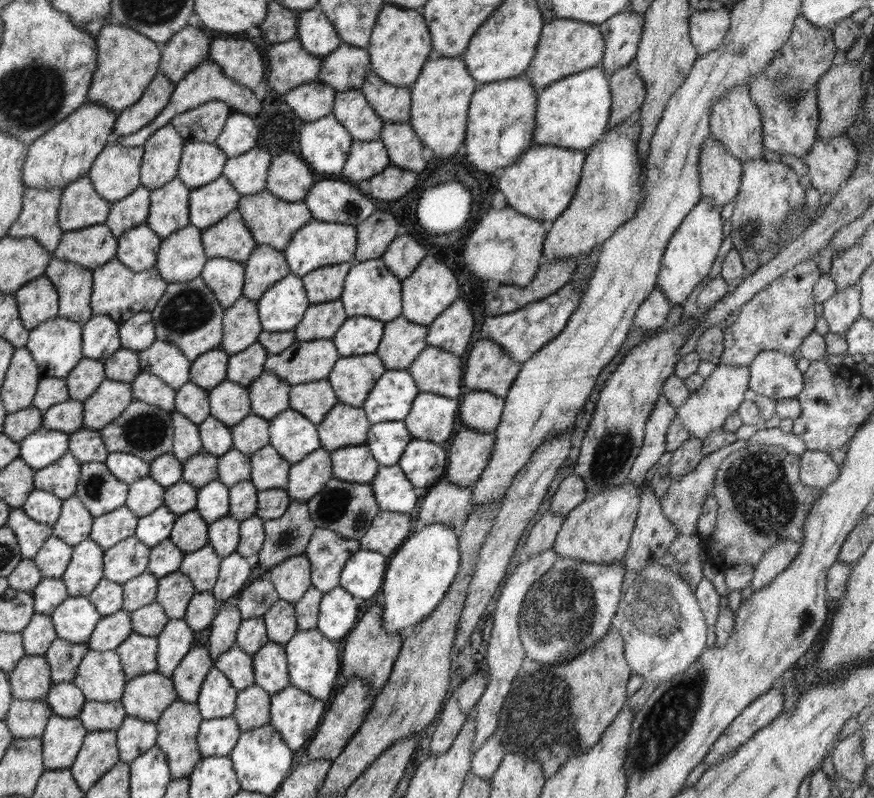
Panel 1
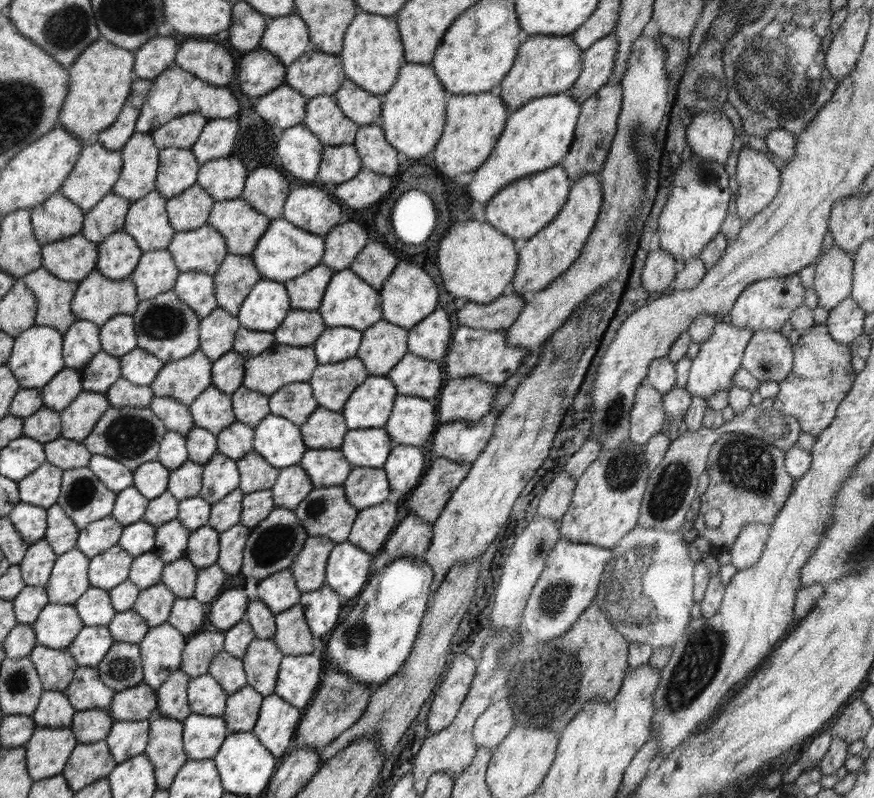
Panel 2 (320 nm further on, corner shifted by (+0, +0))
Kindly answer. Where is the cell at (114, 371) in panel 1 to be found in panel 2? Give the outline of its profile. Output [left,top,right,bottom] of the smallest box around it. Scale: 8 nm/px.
[80,350,121,393]

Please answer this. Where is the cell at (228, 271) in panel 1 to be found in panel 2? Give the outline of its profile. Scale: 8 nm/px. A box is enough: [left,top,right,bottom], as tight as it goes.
[173,270,218,319]

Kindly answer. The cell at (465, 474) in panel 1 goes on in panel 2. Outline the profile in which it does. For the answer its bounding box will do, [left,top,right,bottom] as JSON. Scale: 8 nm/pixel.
[407,456,470,525]

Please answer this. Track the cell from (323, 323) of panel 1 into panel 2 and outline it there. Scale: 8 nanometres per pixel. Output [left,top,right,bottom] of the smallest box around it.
[272,309,326,347]

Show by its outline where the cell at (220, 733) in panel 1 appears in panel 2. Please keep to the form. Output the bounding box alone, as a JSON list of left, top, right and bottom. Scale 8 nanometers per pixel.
[183,713,229,761]

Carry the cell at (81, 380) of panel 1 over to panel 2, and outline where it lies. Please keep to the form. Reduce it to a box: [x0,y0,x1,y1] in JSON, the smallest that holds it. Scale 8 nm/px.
[41,367,83,413]

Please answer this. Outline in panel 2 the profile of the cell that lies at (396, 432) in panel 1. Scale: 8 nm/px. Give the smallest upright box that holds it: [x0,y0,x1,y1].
[340,427,392,468]

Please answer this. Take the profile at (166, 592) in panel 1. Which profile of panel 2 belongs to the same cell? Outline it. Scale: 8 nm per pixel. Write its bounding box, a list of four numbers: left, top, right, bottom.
[133,582,174,628]

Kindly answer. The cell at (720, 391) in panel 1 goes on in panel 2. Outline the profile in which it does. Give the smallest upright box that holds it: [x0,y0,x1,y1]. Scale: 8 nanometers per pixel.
[685,319,752,402]

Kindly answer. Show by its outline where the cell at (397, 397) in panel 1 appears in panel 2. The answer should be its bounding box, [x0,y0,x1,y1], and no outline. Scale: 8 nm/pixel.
[341,375,397,429]

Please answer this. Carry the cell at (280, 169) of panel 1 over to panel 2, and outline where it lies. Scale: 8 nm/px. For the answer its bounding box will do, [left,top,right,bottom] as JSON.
[241,163,290,219]

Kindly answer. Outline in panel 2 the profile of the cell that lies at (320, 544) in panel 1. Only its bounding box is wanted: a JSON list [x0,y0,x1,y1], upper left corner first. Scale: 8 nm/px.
[289,536,335,592]

